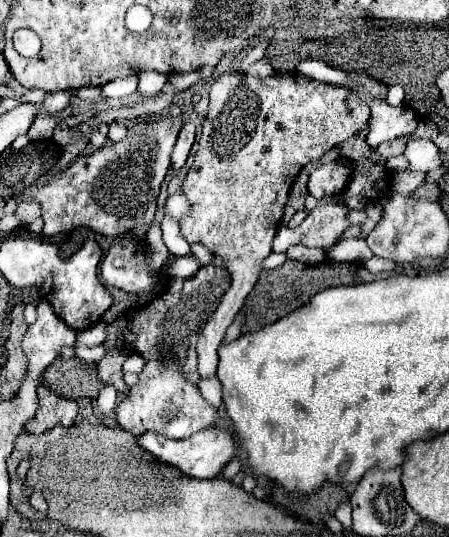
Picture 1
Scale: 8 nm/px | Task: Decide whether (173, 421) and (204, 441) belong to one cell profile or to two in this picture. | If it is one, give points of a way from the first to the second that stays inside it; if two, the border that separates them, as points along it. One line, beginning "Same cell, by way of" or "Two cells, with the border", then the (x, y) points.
Two cells, with the border (136, 437), (145, 432), (156, 432), (157, 434), (163, 434), (167, 438), (185, 439), (207, 428), (217, 426)

